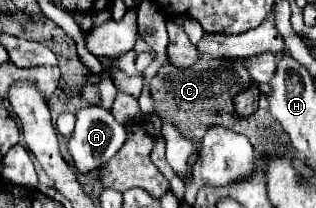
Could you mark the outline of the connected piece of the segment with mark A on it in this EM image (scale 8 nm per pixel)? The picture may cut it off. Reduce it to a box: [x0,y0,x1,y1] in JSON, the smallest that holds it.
[66,107,126,173]

